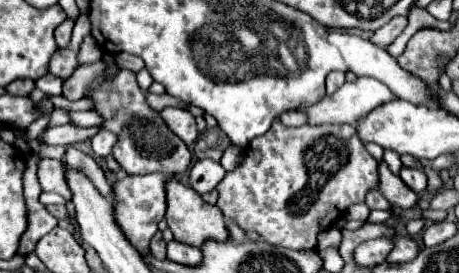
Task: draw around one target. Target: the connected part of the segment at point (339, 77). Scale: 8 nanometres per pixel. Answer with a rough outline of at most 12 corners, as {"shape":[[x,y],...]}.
{"shape":[[344,72],[326,76],[326,92],[336,92],[346,82]]}

